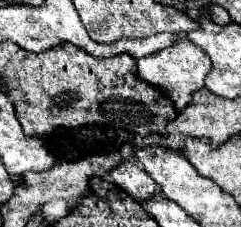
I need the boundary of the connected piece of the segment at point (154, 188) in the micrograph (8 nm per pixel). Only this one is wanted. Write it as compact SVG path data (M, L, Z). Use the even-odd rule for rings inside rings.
M124 160L120 168L114 168L110 172L110 180L138 202L146 202L160 194L158 184L138 168L136 160Z

